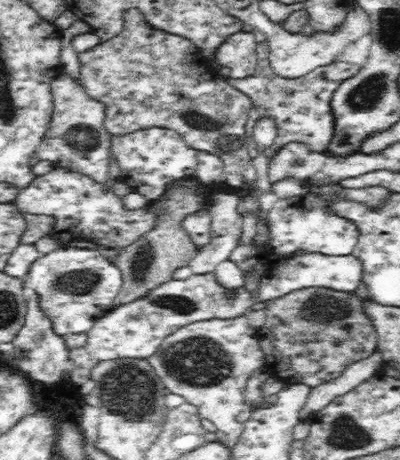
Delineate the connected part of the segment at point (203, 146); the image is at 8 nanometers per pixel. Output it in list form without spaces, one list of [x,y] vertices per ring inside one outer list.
[[[128,11],[124,30],[110,40],[101,41],[88,52],[80,53],[81,82],[86,94],[104,104],[104,128],[110,138],[133,135],[149,128],[165,128],[180,133],[193,149],[211,152],[224,161],[222,181],[236,186],[244,179],[244,170],[251,162],[248,153],[245,126],[254,101],[224,78],[212,74],[202,51],[188,40],[171,32],[157,31],[144,23],[138,11]]]

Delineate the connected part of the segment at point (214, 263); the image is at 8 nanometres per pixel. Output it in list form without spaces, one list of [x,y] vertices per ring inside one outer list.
[[[219,194],[208,204],[211,212],[213,235],[208,246],[197,251],[196,256],[191,260],[189,268],[193,275],[214,273],[216,267],[230,258],[232,251],[241,244],[243,233],[243,215],[239,211],[240,201],[230,194]]]

